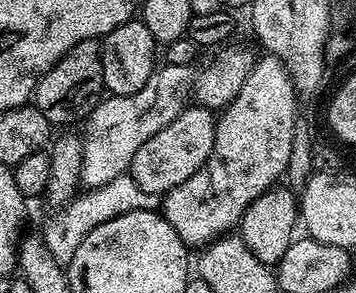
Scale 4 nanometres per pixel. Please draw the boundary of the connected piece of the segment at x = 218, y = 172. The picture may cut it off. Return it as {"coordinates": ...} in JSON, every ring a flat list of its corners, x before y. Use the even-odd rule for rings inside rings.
{"coordinates":[[273,54,258,57,243,88,220,111,211,156,191,176,163,196,160,213,190,248,204,248,241,224,243,212,286,177,291,158,299,95,287,68]]}

